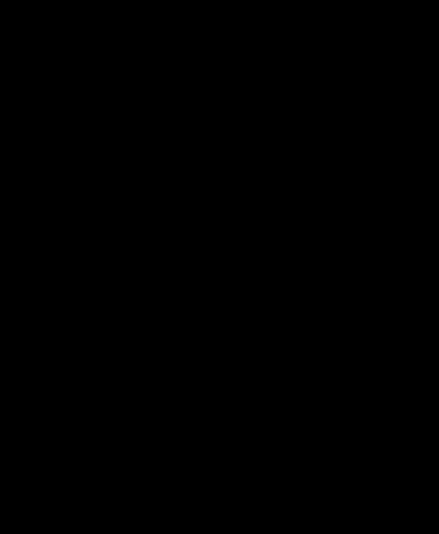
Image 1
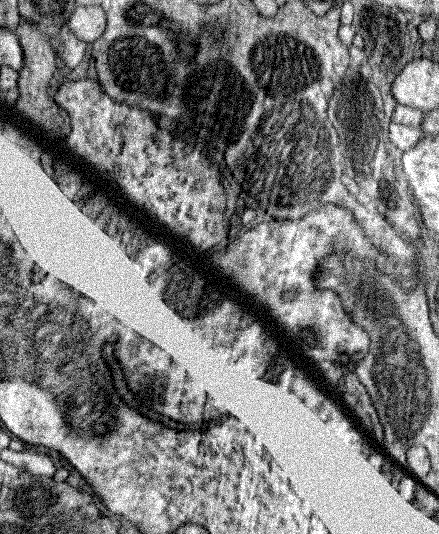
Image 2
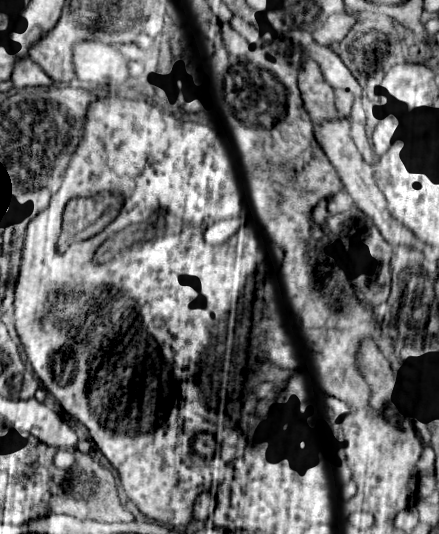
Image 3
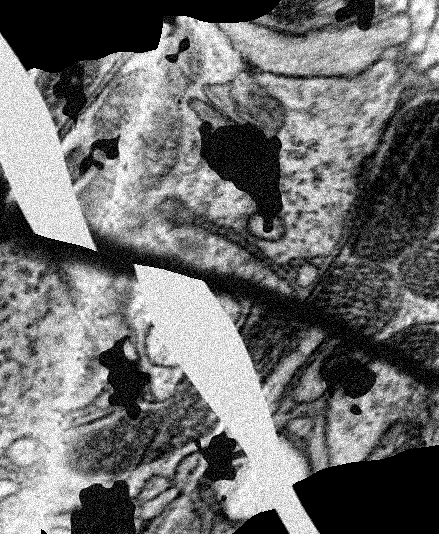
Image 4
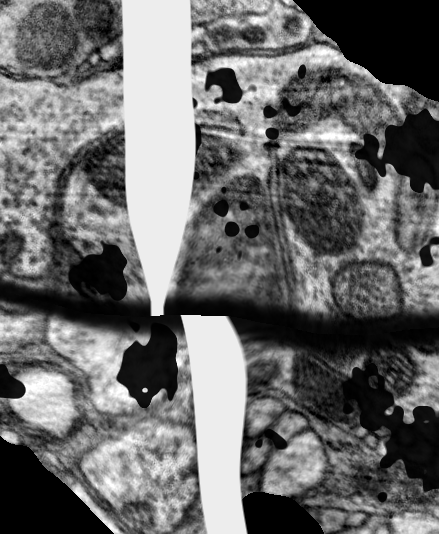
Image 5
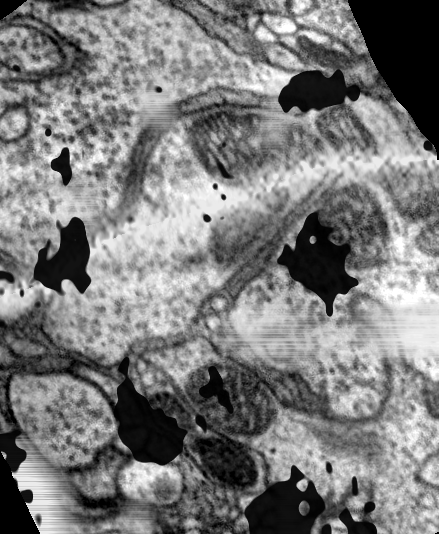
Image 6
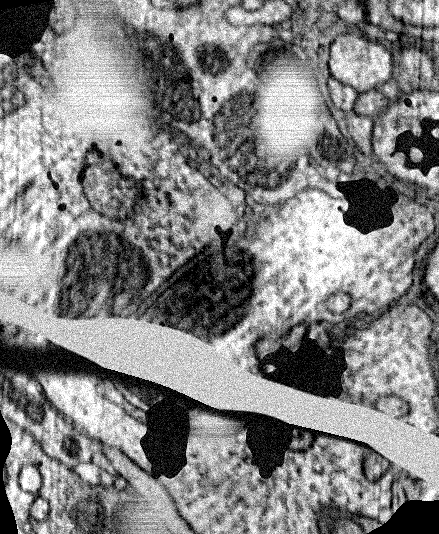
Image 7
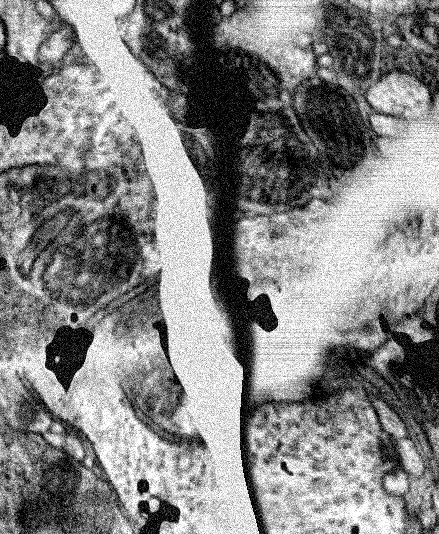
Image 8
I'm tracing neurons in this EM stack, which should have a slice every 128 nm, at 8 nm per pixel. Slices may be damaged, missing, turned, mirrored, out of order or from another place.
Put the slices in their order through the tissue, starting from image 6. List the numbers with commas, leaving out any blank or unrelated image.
6, 7, 5, 8, 2, 4, 3

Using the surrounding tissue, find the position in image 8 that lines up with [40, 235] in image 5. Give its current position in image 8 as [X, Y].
[258, 419]

